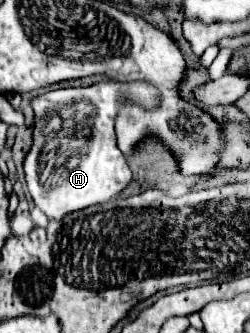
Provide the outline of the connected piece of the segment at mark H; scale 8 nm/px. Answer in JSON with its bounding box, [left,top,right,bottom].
[24,78,160,220]

